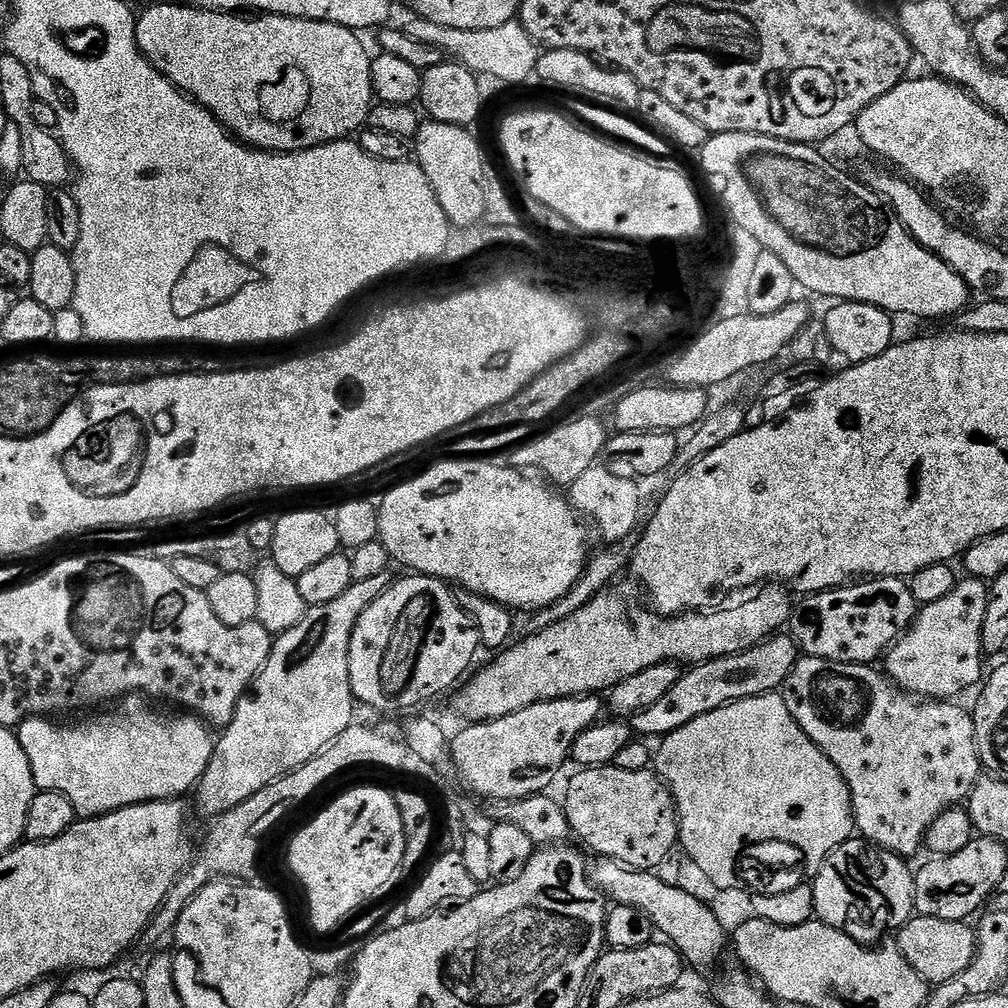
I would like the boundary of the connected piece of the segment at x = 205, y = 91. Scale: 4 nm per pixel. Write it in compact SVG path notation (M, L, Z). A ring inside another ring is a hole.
M152 4L148 9L145 10L144 13L139 13L136 16L136 41L138 42L138 46L140 47L140 53L147 58L147 60L152 63L153 68L157 68L167 80L173 84L176 88L180 89L181 92L186 96L191 96L193 100L199 102L201 106L203 106L209 114L211 114L216 121L219 122L223 128L228 129L229 132L232 133L233 136L236 137L237 140L253 147L261 149L265 152L301 152L302 150L306 150L307 148L317 148L318 146L322 146L323 144L333 144L336 140L343 140L345 138L351 137L353 134L359 133L361 129L365 127L368 123L368 115L370 114L370 110L372 109L372 105L374 103L374 97L372 94L372 61L373 57L371 55L368 56L368 52L364 49L364 44L359 40L357 33L350 28L343 28L342 26L338 26L337 24L331 24L330 22L322 22L321 20L303 20L302 18L294 18L293 16L269 16L267 14L257 15L256 20L243 20L245 17L240 14L233 14L230 12L207 12L204 8L198 8L195 6L189 6L187 8L184 4Z

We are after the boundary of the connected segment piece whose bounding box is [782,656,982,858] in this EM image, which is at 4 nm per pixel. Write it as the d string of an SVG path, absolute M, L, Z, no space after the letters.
M804 656L796 661L794 670L786 678L782 689L782 695L786 702L786 710L798 722L798 726L803 730L817 746L834 762L834 766L842 774L846 786L850 790L852 799L852 819L854 828L863 839L869 844L876 844L879 848L884 848L887 852L893 852L896 856L912 858L919 848L925 847L925 836L942 813L948 809L963 805L967 801L968 795L972 793L972 787L976 781L981 779L982 765L980 755L976 749L976 727L972 721L972 712L969 709L959 708L956 702L948 700L930 700L927 698L917 698L904 691L903 688L896 687L883 671L867 664L839 664L830 662L822 658Z

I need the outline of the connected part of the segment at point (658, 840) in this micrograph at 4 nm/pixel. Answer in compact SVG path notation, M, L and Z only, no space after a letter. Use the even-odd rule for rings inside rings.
M585 768L568 784L568 793L562 796L562 807L573 837L577 836L596 856L616 860L637 870L656 870L678 844L680 821L676 819L676 804L668 785L655 771L618 770L606 768Z

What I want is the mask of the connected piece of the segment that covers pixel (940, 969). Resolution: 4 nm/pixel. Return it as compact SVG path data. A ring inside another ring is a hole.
M913 915L911 920L895 933L894 942L898 950L918 970L918 974L929 986L950 982L950 978L962 974L976 956L976 933L971 923L962 920L947 920L933 916Z

